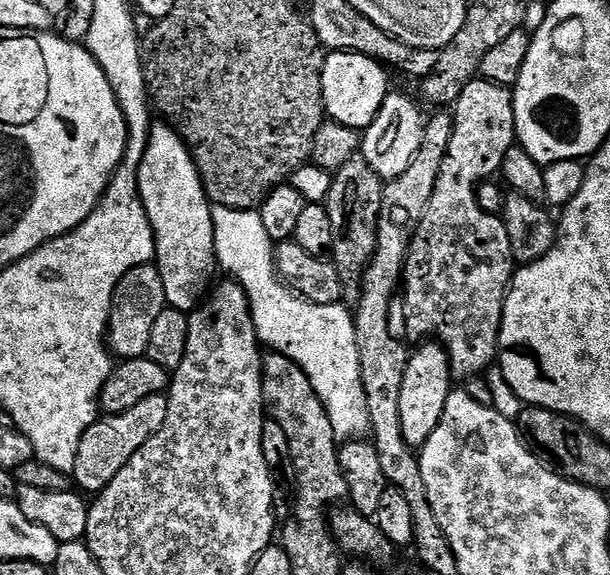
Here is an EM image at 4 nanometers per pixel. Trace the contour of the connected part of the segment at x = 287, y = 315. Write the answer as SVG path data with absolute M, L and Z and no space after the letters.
M213 206L212 220L214 221L214 245L216 246L216 261L219 270L221 272L225 271L225 273L228 274L225 276L231 277L235 282L242 285L242 289L250 301L250 309L252 310L252 316L254 317L254 325L256 326L256 332L258 333L261 344L263 344L269 352L290 357L290 361L297 363L306 373L306 377L310 377L310 385L314 385L314 393L318 393L318 397L322 401L322 405L330 417L330 425L334 425L334 433L336 434L337 440L363 440L365 436L371 432L372 426L370 425L370 413L366 409L366 393L364 392L364 386L362 385L362 373L360 372L360 366L358 365L358 341L356 340L356 321L353 312L349 310L347 306L341 305L340 303L331 303L328 307L323 307L317 303L311 303L308 299L297 295L296 292L276 274L274 244L270 237L270 233L266 233L266 229L262 225L262 217L260 216L259 210L243 211L242 209Z

